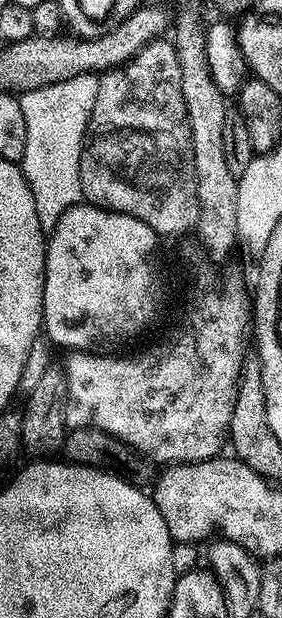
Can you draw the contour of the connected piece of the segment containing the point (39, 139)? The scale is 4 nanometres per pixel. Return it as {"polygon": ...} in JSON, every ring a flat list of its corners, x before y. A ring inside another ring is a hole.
{"polygon":[[91,72,34,88,19,97,22,114,26,114,26,154,22,171,34,194,34,210,38,210,38,222,42,222,45,234,52,233,66,210,81,203,80,155,99,85,100,76]]}

